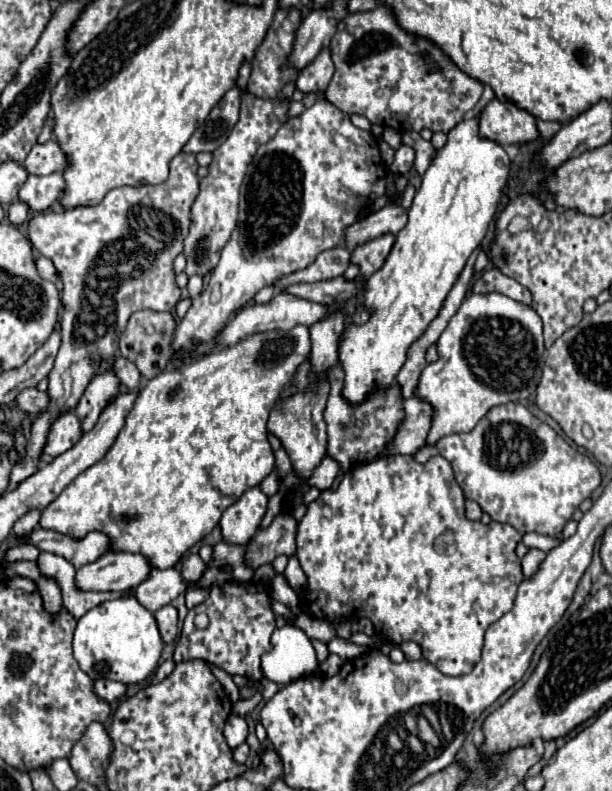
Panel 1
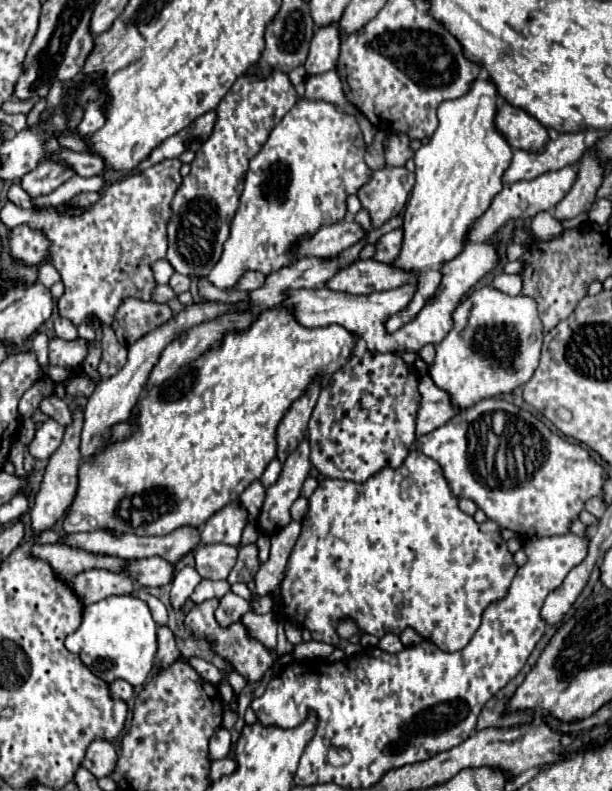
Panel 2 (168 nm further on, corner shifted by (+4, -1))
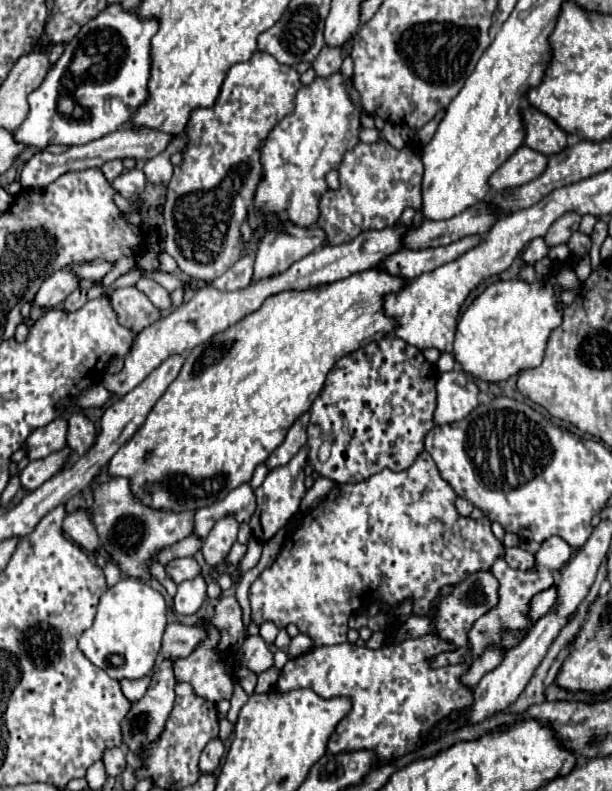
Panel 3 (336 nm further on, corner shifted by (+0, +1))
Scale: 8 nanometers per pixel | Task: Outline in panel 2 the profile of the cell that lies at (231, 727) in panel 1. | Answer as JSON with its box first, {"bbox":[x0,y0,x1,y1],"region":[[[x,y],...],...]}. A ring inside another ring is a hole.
{"bbox":[208,727,230,761],"region":[[[220,727],[214,735],[212,735],[212,741],[210,741],[210,749],[208,749],[208,759],[210,761],[216,761],[216,759],[224,759],[230,751],[230,731]]]}

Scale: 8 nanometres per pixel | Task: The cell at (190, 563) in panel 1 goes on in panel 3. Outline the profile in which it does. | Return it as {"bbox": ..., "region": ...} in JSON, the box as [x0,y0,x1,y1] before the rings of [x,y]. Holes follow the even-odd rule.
{"bbox":[174,575,206,615],"region":[[[202,575],[182,581],[174,595],[174,609],[180,615],[194,615],[206,599],[206,581]]]}

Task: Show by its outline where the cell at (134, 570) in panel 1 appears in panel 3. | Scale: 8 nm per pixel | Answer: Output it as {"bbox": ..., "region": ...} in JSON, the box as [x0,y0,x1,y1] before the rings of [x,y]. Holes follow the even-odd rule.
{"bbox":[166,557,200,585],"region":[[[178,557],[178,559],[172,559],[166,567],[166,575],[178,585],[186,579],[194,579],[198,573],[200,573],[200,565],[192,559],[192,557]]]}

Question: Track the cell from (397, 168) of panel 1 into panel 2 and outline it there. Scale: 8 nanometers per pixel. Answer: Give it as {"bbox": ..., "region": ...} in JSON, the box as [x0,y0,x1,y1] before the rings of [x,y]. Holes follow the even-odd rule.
{"bbox":[386,79,512,333],"region":[[[474,79],[466,95],[462,95],[458,99],[448,99],[438,107],[438,121],[440,121],[438,129],[430,137],[430,143],[422,145],[414,153],[416,183],[414,183],[414,189],[412,189],[410,199],[406,203],[404,225],[402,225],[404,243],[402,243],[400,257],[394,261],[394,265],[400,269],[406,269],[406,271],[416,271],[418,291],[404,311],[392,315],[386,321],[386,329],[390,333],[396,331],[398,327],[402,327],[406,321],[412,321],[416,317],[416,313],[424,307],[424,303],[434,295],[434,291],[440,285],[442,265],[446,261],[454,259],[462,251],[464,237],[466,237],[468,229],[490,207],[492,197],[496,193],[500,193],[500,189],[502,189],[502,175],[512,161],[512,149],[510,149],[506,137],[502,133],[498,133],[498,129],[494,125],[494,117],[498,111],[496,99],[498,99],[498,91],[490,79],[486,79],[486,81]]]}

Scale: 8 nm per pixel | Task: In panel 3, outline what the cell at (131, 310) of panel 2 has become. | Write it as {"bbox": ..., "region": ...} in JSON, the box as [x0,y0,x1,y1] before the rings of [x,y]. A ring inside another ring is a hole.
{"bbox":[112,287,162,333],"region":[[[136,287],[116,289],[112,293],[112,309],[118,315],[120,325],[140,333],[144,327],[162,319],[162,311],[156,309],[150,299]]]}

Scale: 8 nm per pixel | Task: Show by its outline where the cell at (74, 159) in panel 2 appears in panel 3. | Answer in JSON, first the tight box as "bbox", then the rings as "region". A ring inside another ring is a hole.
{"bbox":[100,159,124,181],"region":[[[114,159],[114,161],[104,163],[100,169],[102,169],[102,173],[104,173],[104,177],[106,177],[108,181],[116,179],[116,177],[124,171],[124,167],[122,167],[122,161],[120,161],[120,159]]]}

